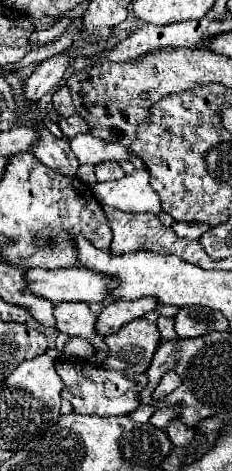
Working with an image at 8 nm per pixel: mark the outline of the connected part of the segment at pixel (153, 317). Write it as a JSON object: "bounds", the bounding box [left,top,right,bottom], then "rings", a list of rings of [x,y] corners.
{"bounds":[142,313,178,339],"rings":[[[146,313],[146,315],[142,315],[142,319],[152,321],[158,327],[162,339],[178,339],[178,335],[174,333],[174,321],[170,317],[162,317],[162,315],[156,315],[156,313]]]}

